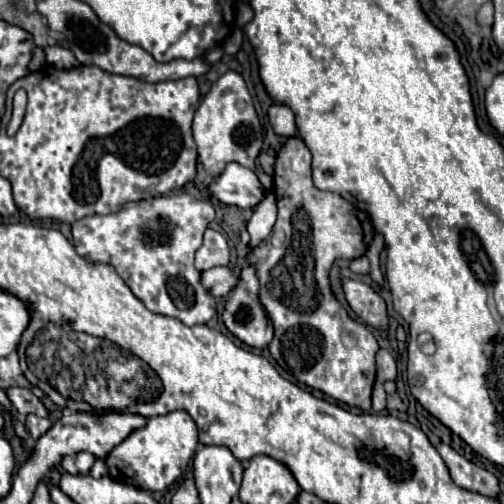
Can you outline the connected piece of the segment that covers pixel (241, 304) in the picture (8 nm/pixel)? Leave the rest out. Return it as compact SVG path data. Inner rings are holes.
M245 264L241 268L239 282L223 308L223 322L227 330L247 346L269 346L273 324L259 300L259 280L253 264Z

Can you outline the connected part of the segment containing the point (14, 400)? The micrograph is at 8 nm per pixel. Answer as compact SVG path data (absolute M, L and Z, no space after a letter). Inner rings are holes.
M9 388L7 390L7 396L11 400L11 404L17 408L17 412L21 416L27 416L27 414L37 414L41 418L49 418L49 410L43 406L43 402L33 396L27 388Z

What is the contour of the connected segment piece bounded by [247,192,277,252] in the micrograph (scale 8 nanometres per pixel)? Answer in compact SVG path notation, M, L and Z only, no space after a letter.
M267 194L263 198L263 202L259 206L255 206L255 212L247 224L247 230L251 234L251 242L247 246L249 252L253 252L271 232L273 224L275 224L275 216L277 216L277 200L275 194Z

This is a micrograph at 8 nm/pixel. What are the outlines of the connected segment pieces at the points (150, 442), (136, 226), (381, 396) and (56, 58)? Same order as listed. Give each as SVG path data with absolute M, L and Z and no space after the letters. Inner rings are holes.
M175 410L163 416L147 418L143 428L133 430L119 446L107 454L105 464L109 468L109 476L117 482L133 484L143 490L165 490L183 474L195 452L195 446L197 426L193 418L183 410Z
M187 192L167 194L167 196L127 204L115 214L87 216L83 220L77 220L75 224L71 224L71 236L73 236L73 246L81 258L113 266L117 274L127 282L131 292L151 312L177 318L187 326L195 326L195 324L205 324L215 316L215 298L211 298L211 294L203 290L199 282L199 272L193 266L193 256L201 246L203 232L209 226L209 222L213 222L213 218L215 218L215 210L211 202L197 200Z
M375 382L373 396L371 396L373 412L381 412L381 410L385 408L385 400L387 400L387 394L385 394L385 390L383 390L383 384L381 384L381 382Z
M45 46L43 50L45 50L45 62L55 68L71 70L79 66L79 60L73 56L73 52L63 46Z

